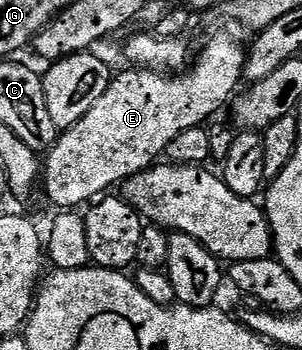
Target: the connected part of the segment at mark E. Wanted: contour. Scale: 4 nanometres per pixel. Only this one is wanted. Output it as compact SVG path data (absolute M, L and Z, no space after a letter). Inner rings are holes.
M213 39L202 49L201 56L192 60L191 66L184 73L129 69L133 71L125 71L122 75L114 74L103 97L99 97L99 101L95 101L95 105L87 109L87 113L78 123L64 128L57 144L48 148L49 160L46 158L43 163L46 197L57 209L81 209L112 192L116 183L124 184L132 175L138 175L139 172L154 166L168 152L171 141L175 141L179 133L187 133L187 129L208 124L214 118L212 115L238 94L243 83L246 54L244 46L236 47L233 43L225 44Z

